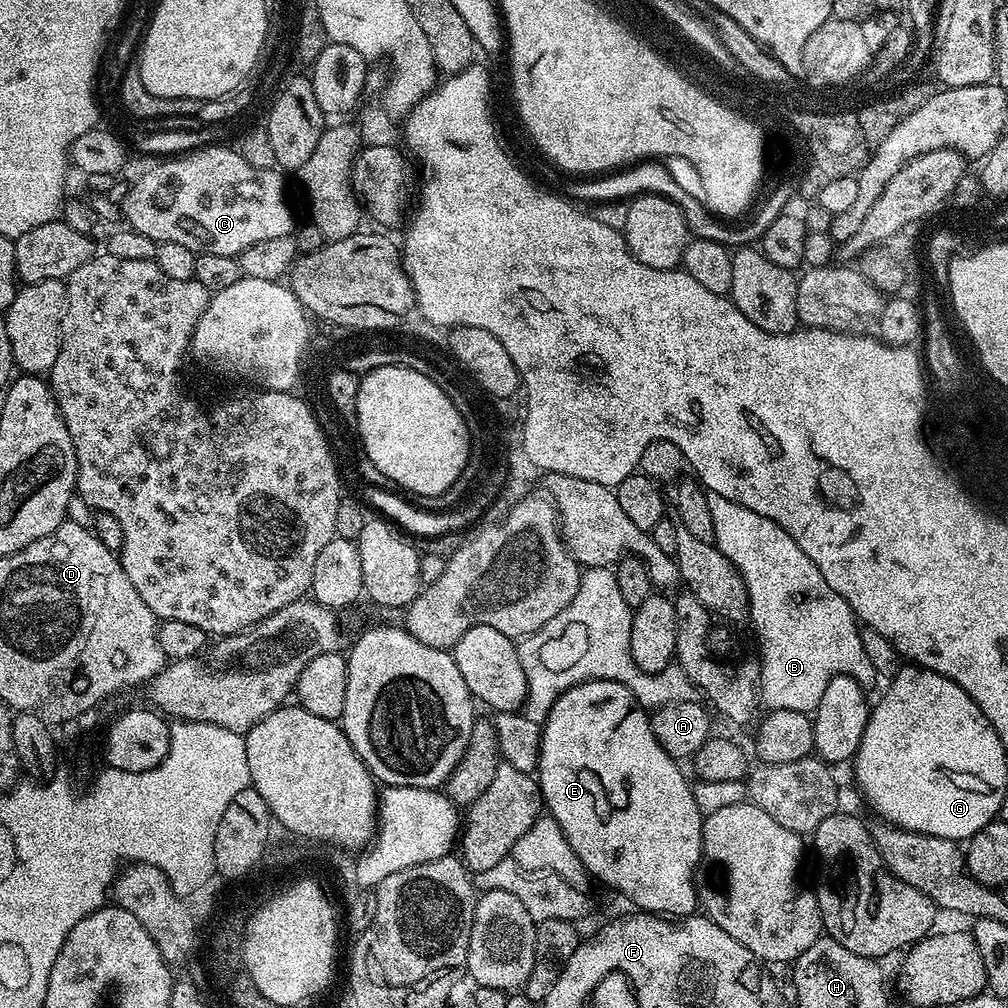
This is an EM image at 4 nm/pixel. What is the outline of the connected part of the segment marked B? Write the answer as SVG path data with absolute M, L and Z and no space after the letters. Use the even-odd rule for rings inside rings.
M708 492L708 501L714 518L714 544L740 572L748 590L750 623L760 643L759 703L768 710L781 708L812 714L830 678L852 676L862 685L871 685L877 674L874 666L870 666L870 658L866 658L866 650L862 650L861 625L842 594L830 590L830 582L822 578L822 570L802 554L802 546L798 546L782 526L738 502L730 502L730 498Z

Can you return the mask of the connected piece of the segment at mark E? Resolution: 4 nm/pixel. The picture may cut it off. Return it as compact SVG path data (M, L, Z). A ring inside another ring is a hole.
M587 680L582 682L578 686L574 686L570 690L566 690L561 696L554 702L554 706L550 710L547 720L542 725L542 731L540 734L540 764L538 767L538 783L540 785L540 794L544 797L544 808L547 815L552 816L558 822L558 826L561 827L561 832L565 836L566 841L570 842L570 846L574 848L574 853L578 854L581 858L582 864L585 870L588 872L589 877L593 881L601 880L608 888L613 888L616 892L621 892L626 899L632 903L637 909L650 912L653 914L659 914L665 918L683 918L685 916L691 916L697 911L698 908L698 888L694 883L694 873L697 871L700 862L700 851L702 850L702 834L700 833L704 828L704 816L698 810L698 802L694 802L694 794L692 793L692 784L690 780L684 777L684 772L681 765L670 754L666 754L666 750L658 742L658 738L654 738L654 730L652 729L652 722L649 713L638 703L634 698L634 694L626 686L622 686L616 680Z

